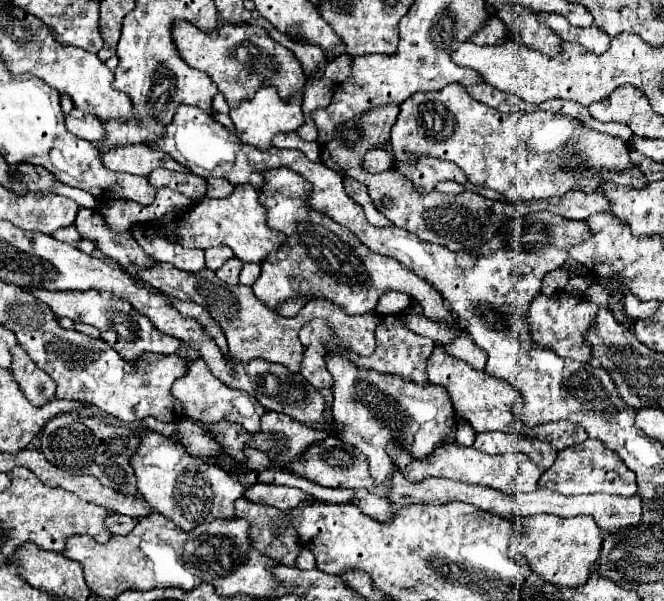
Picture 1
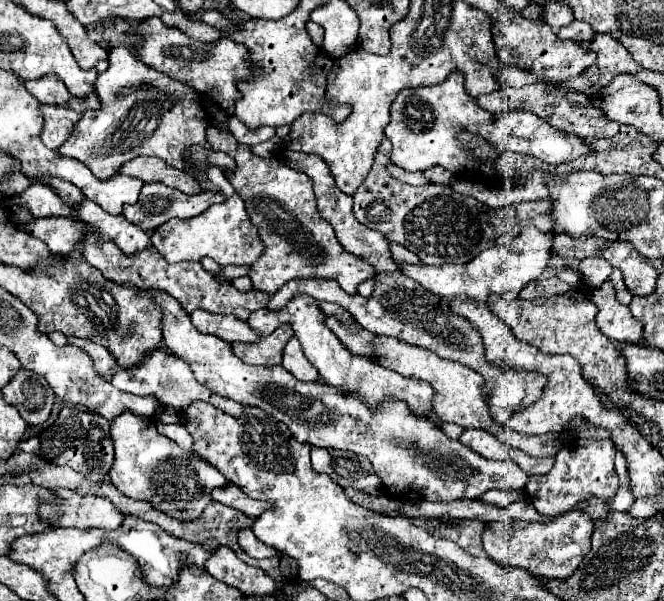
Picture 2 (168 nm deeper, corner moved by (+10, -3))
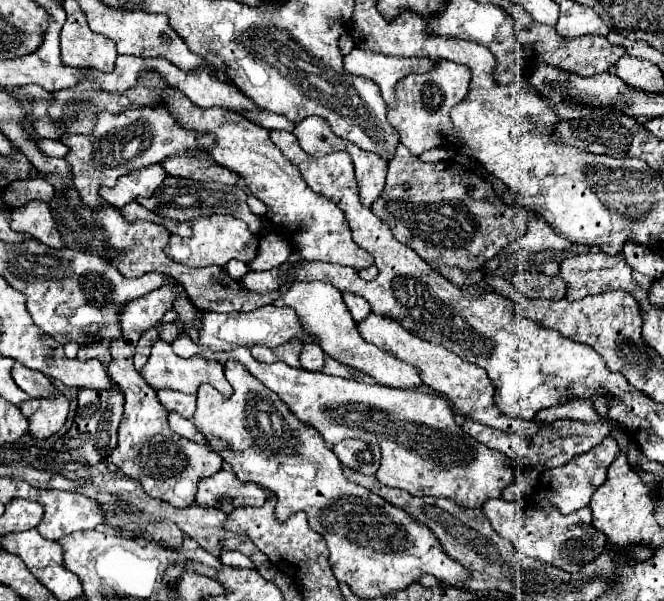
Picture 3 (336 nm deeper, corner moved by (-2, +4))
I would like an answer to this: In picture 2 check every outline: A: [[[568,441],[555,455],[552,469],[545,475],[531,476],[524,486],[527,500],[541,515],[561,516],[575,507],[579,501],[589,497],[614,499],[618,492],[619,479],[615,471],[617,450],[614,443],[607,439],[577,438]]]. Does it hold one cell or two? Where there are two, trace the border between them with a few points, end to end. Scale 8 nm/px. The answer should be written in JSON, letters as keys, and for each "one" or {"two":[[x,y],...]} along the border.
{"A":"one"}

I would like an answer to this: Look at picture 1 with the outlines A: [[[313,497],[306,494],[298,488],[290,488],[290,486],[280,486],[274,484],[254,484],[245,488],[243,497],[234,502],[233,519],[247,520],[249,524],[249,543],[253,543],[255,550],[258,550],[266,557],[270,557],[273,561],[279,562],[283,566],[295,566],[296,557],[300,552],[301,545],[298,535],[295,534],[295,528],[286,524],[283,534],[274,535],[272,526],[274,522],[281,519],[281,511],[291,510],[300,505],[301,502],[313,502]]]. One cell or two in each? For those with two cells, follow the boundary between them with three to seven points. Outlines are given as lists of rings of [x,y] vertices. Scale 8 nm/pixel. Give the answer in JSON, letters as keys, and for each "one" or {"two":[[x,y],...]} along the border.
{"A":{"two":[[243,496],[249,501],[271,505],[280,511]]}}

